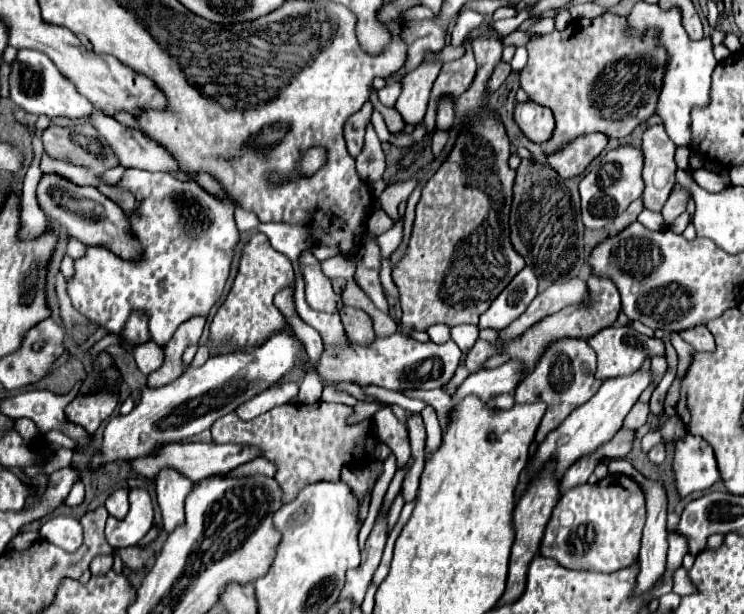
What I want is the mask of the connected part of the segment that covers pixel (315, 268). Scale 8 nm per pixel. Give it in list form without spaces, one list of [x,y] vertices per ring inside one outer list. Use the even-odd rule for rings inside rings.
[[[305,251],[299,257],[299,265],[301,265],[301,271],[303,271],[307,303],[315,311],[337,313],[341,309],[341,297],[333,293],[331,279],[321,271],[319,261],[309,251]]]

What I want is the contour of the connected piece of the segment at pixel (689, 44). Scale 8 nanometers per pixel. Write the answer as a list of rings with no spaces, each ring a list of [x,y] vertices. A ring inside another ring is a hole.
[[[639,1],[631,15],[629,15],[629,23],[631,23],[631,31],[635,35],[641,35],[647,27],[659,27],[661,35],[659,35],[659,47],[667,49],[669,53],[669,65],[667,65],[667,73],[663,79],[663,89],[659,95],[659,103],[657,103],[657,115],[663,119],[665,129],[669,139],[677,145],[677,147],[689,147],[691,145],[691,107],[693,105],[707,105],[709,101],[709,85],[711,85],[711,73],[717,65],[715,57],[713,57],[713,47],[711,47],[711,38],[703,38],[701,41],[691,41],[681,25],[681,15],[679,9],[671,9],[671,11],[663,11],[659,9],[659,5],[649,5],[645,1]]]

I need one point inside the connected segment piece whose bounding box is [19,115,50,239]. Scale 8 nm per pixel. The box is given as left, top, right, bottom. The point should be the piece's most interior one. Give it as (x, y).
(33, 221)

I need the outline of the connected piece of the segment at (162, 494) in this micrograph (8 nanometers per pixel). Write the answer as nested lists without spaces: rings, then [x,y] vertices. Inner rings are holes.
[[[163,469],[157,475],[157,501],[163,513],[163,529],[169,533],[185,521],[183,503],[193,481],[175,469]]]

